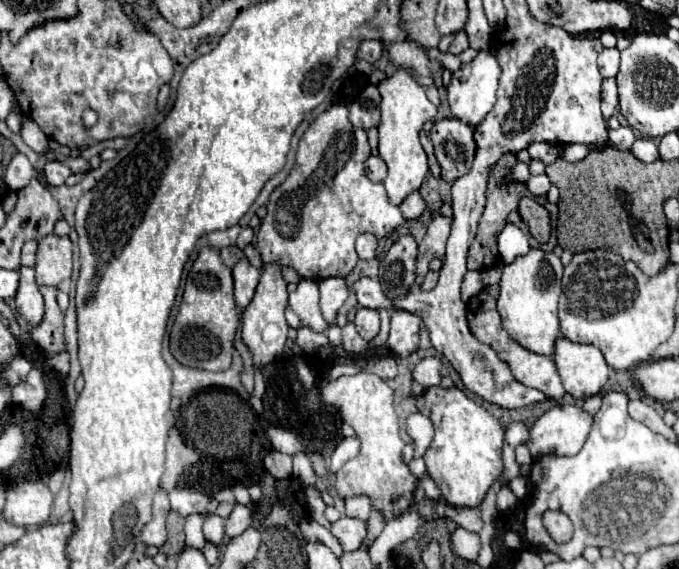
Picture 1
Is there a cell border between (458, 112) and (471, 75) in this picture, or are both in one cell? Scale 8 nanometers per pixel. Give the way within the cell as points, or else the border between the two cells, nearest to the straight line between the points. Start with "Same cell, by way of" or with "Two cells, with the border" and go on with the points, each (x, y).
Same cell, by way of (464, 94)

